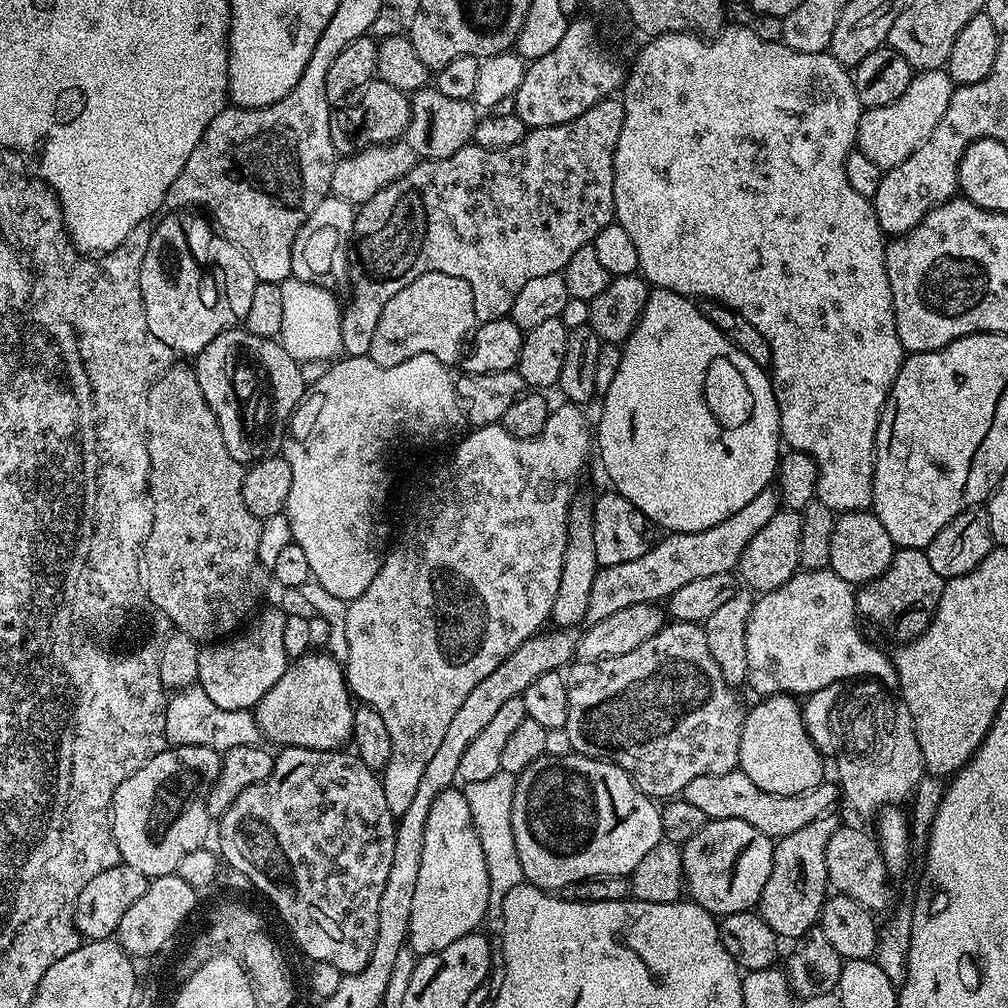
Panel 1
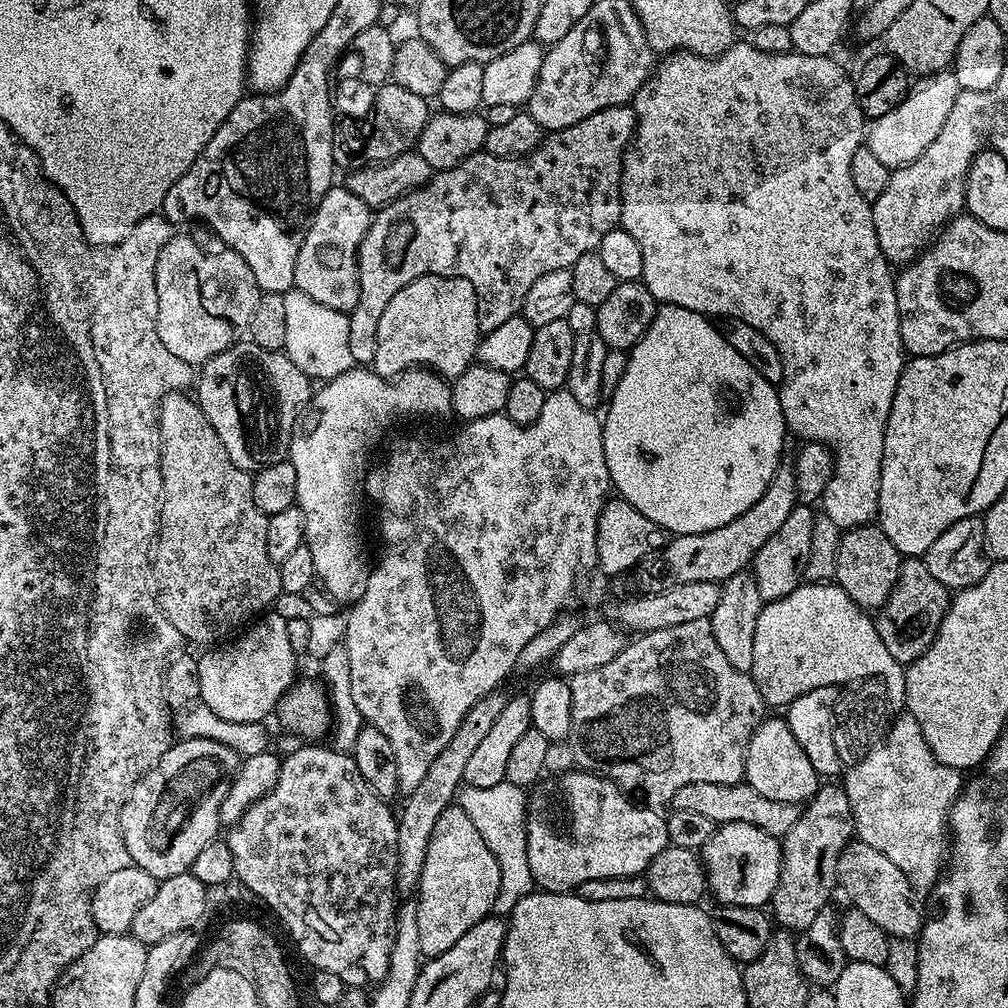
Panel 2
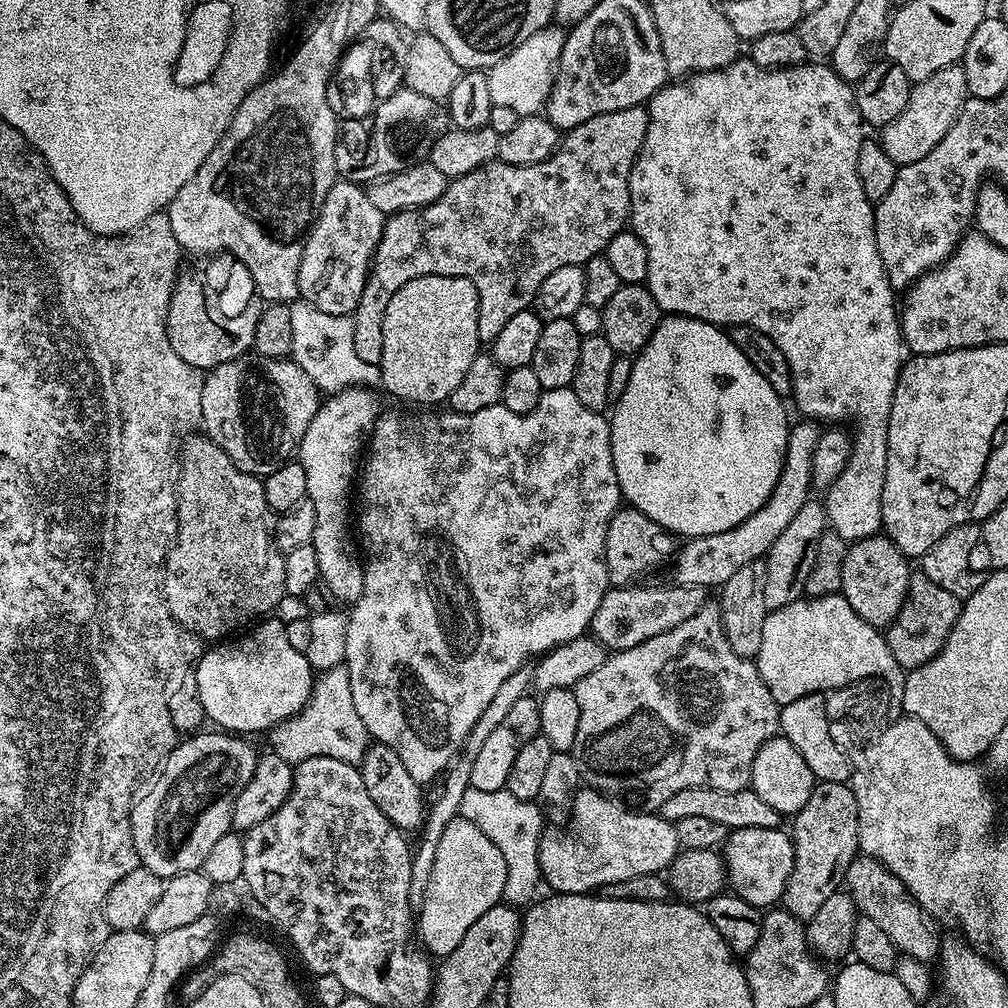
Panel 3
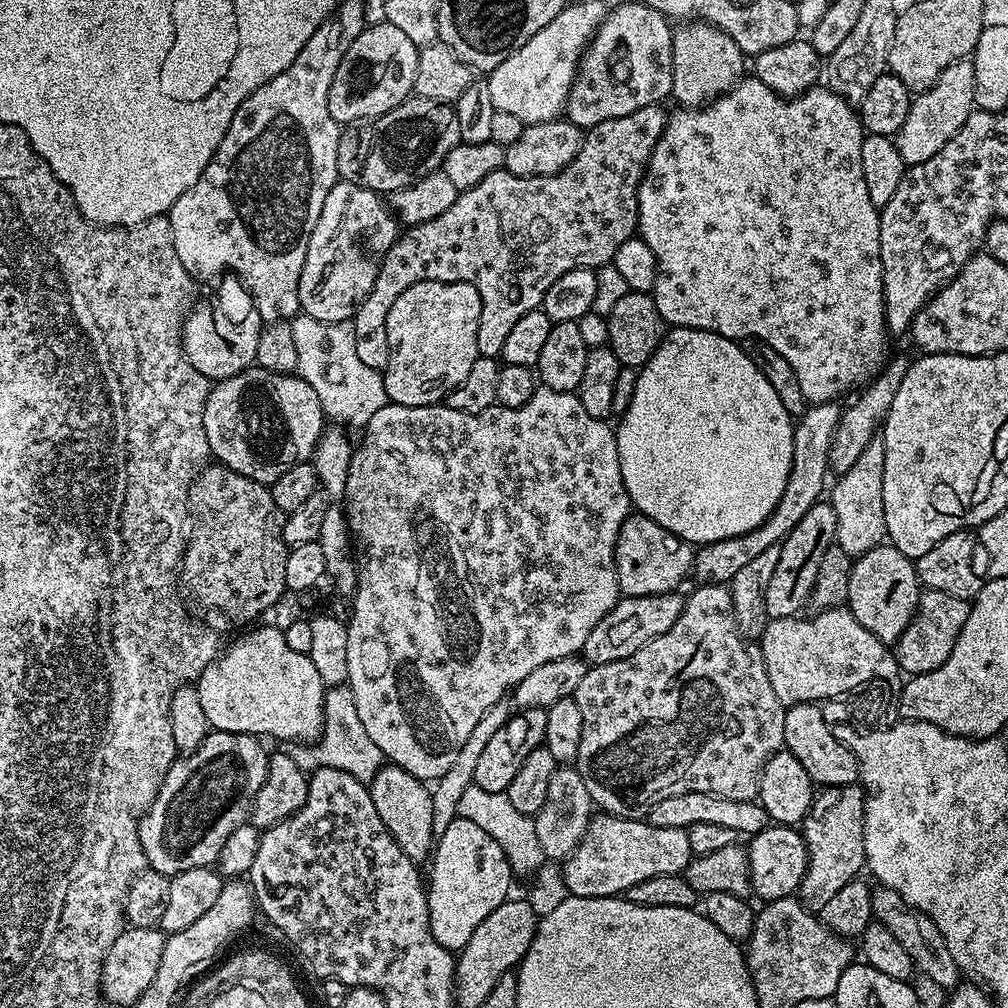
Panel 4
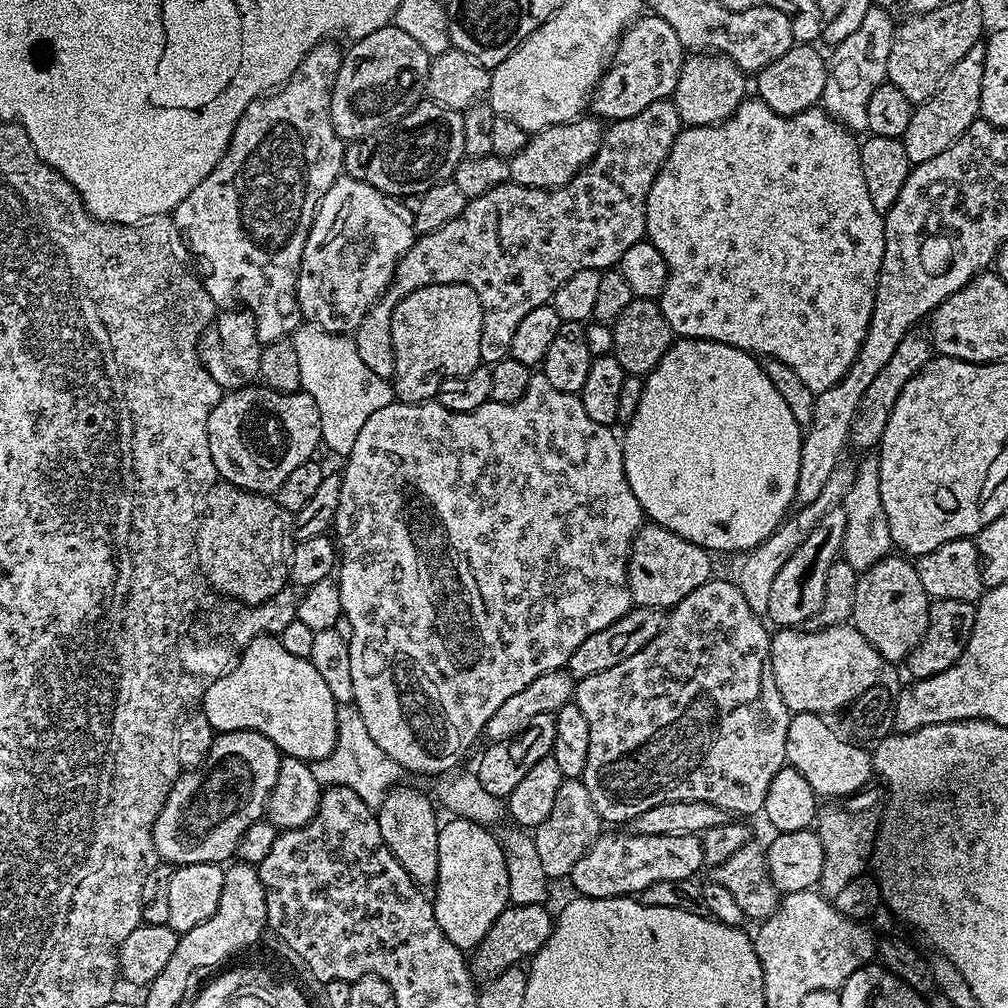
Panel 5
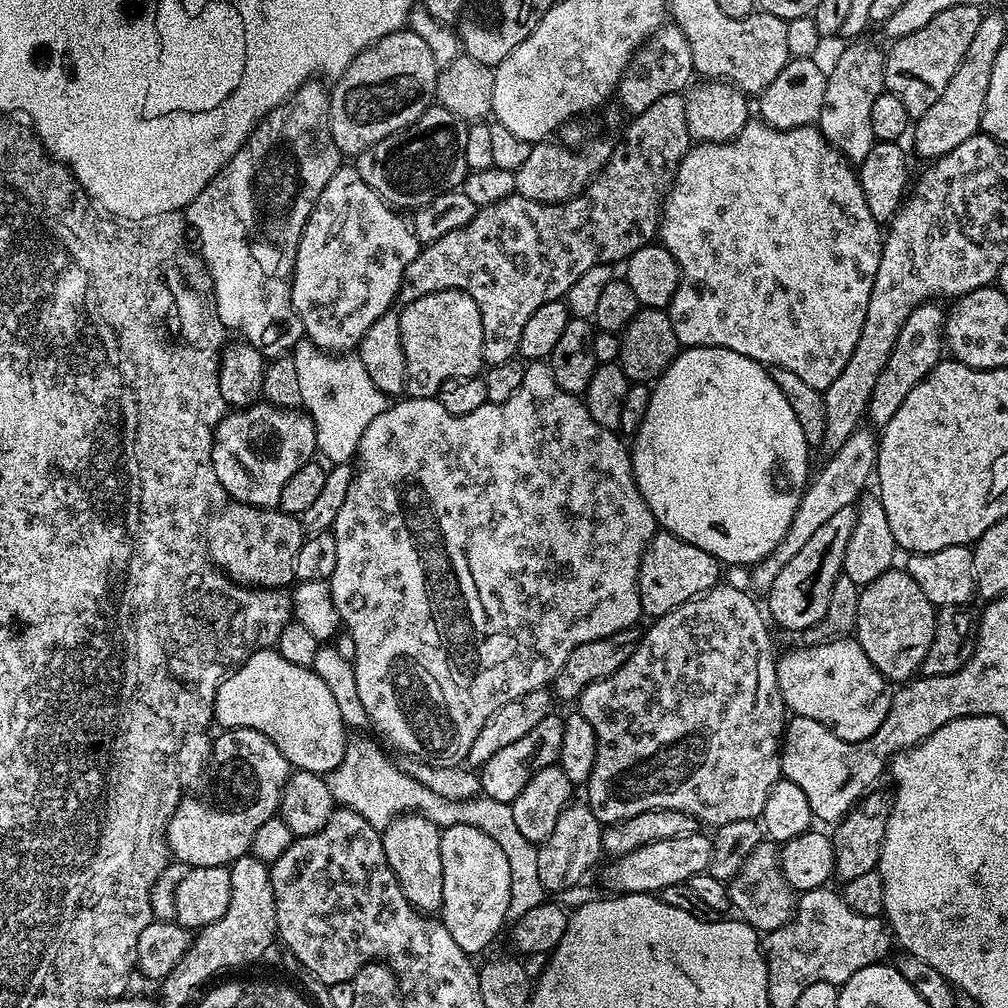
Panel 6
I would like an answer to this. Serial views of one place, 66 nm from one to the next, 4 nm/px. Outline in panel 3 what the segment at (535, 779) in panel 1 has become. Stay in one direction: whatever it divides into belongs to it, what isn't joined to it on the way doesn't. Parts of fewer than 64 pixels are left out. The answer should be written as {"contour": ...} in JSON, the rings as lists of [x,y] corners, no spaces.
{"contour":[[[587,786],[572,799],[572,814],[564,830],[545,831],[537,852],[543,883],[556,894],[588,894],[637,874],[663,873],[681,851],[673,821],[659,814],[629,810],[620,801]]]}

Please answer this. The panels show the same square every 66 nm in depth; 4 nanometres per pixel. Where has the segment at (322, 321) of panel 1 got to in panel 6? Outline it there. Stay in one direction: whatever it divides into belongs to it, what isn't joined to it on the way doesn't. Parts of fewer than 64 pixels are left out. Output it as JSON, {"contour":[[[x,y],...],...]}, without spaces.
{"contour":[[[305,338],[292,349],[290,356],[298,370],[303,411],[314,422],[317,453],[332,464],[349,463],[359,453],[366,426],[385,410],[386,398],[382,390],[378,390],[370,374],[366,374],[366,366],[362,366],[359,355],[324,352]]]}

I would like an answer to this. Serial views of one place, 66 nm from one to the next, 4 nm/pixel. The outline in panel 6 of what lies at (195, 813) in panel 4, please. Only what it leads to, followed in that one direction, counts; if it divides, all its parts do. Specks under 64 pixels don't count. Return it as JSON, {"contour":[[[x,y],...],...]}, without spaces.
{"contour":[[[229,728],[227,730],[221,731],[212,741],[212,762],[214,765],[214,776],[216,772],[216,776],[220,779],[220,796],[196,796],[200,794],[188,794],[181,799],[180,804],[174,810],[174,814],[170,818],[170,822],[168,823],[168,831],[166,833],[166,848],[169,853],[172,852],[177,861],[181,864],[187,864],[189,868],[205,868],[206,866],[230,866],[236,861],[238,858],[242,858],[243,856],[249,855],[252,839],[254,838],[254,834],[258,834],[258,826],[262,826],[262,822],[266,822],[271,816],[277,815],[278,809],[280,807],[280,799],[282,798],[282,794],[284,793],[284,787],[286,786],[286,782],[288,781],[288,777],[290,775],[290,765],[288,763],[287,758],[285,758],[282,754],[282,751],[278,750],[278,746],[274,744],[266,736],[266,734],[262,734],[258,730],[254,729],[232,729]]]}

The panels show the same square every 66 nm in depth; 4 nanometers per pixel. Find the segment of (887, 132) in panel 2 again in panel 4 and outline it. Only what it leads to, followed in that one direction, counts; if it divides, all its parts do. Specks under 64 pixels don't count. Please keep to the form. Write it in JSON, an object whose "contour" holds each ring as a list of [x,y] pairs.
{"contour":[[[971,59],[959,60],[937,78],[933,88],[926,92],[921,92],[913,99],[910,110],[906,114],[906,122],[902,122],[902,130],[895,134],[895,142],[898,146],[898,154],[902,154],[905,165],[911,166],[918,162],[930,162],[954,134],[966,122],[966,118],[971,116],[976,103],[974,102],[974,66]]]}

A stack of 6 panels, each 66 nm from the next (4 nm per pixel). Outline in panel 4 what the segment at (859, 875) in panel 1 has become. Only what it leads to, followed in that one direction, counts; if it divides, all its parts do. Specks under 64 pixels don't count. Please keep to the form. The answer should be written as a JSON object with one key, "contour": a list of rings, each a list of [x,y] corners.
{"contour":[[[876,886],[872,888],[872,914],[875,923],[886,926],[894,938],[898,938],[902,950],[910,954],[913,969],[919,975],[931,978],[946,990],[951,990],[961,983],[960,967],[954,962],[954,954],[950,954],[950,946],[946,946],[946,938],[942,938],[942,930],[934,926],[934,922],[926,914],[910,910],[904,899],[894,890]]]}

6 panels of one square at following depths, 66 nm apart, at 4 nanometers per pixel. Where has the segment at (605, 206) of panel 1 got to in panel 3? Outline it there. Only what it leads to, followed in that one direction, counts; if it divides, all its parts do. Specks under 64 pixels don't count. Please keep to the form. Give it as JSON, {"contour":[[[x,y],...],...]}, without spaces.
{"contour":[[[644,106],[627,108],[626,110],[614,110],[610,114],[598,114],[578,126],[567,129],[563,133],[559,149],[550,158],[546,158],[546,162],[531,164],[530,166],[510,166],[499,162],[489,162],[483,164],[481,168],[467,172],[465,176],[455,177],[442,194],[442,198],[430,202],[426,207],[391,213],[385,219],[384,233],[378,242],[376,252],[372,256],[372,266],[368,274],[368,281],[362,290],[362,298],[352,316],[352,321],[354,322],[354,350],[358,353],[358,358],[362,358],[362,362],[379,365],[382,358],[382,318],[386,314],[386,306],[390,306],[390,298],[394,298],[394,294],[398,290],[402,290],[402,286],[406,286],[406,282],[423,276],[457,276],[474,282],[480,299],[478,334],[481,341],[491,342],[496,340],[498,334],[502,334],[502,326],[506,326],[506,322],[510,322],[510,318],[514,318],[514,314],[533,307],[542,282],[546,282],[546,278],[550,278],[550,274],[554,274],[554,270],[562,270],[562,266],[584,265],[590,258],[601,255],[610,240],[616,234],[625,231],[629,227],[630,213],[632,211],[630,206],[630,174],[632,173],[634,162],[642,150],[647,129],[648,110]]]}

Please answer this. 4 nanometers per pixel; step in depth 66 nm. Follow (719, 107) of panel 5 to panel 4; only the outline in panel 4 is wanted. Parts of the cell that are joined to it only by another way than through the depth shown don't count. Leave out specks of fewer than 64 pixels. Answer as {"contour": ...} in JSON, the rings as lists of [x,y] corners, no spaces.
{"contour":[[[692,22],[687,25],[688,32],[673,31],[672,53],[674,66],[672,67],[671,99],[677,100],[681,109],[702,108],[724,96],[736,84],[745,79],[744,51],[734,42],[734,38],[726,35],[721,28],[713,24]]]}

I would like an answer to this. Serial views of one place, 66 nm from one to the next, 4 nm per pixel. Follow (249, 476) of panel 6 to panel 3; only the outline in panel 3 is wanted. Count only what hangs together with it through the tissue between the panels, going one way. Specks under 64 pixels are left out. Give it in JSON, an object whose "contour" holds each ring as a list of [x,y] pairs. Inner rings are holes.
{"contour":[[[245,354],[230,362],[222,362],[222,366],[211,369],[205,375],[202,428],[208,439],[226,450],[243,472],[263,478],[297,455],[296,435],[304,433],[306,426],[310,426],[310,418],[314,418],[321,403],[320,389],[295,360]],[[279,380],[280,404],[256,404],[259,400],[275,398]],[[275,432],[276,436],[272,436]]]}

